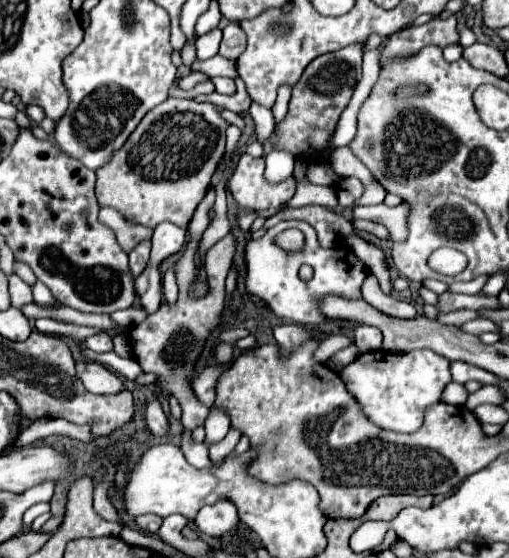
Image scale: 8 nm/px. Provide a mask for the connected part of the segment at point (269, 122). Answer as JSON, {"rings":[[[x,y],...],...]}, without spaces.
{"rings":[[[252,103],[250,111],[248,111],[254,119],[254,129],[256,129],[256,141],[258,143],[264,143],[268,141],[268,137],[272,135],[272,129],[274,129],[274,115],[270,109],[264,109],[256,103]]]}

